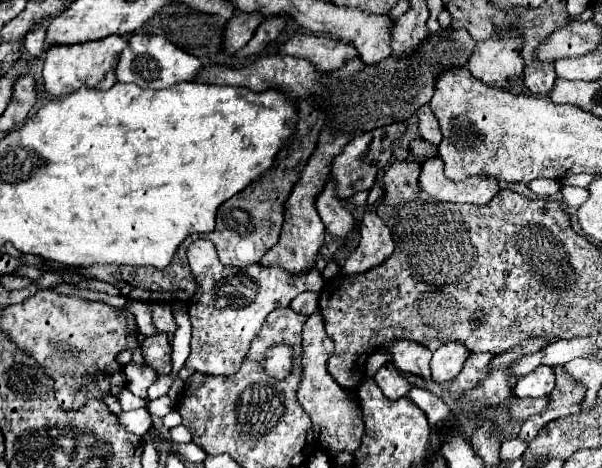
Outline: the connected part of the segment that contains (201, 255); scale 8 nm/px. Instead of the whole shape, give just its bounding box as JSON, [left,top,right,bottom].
[185,239,325,375]

